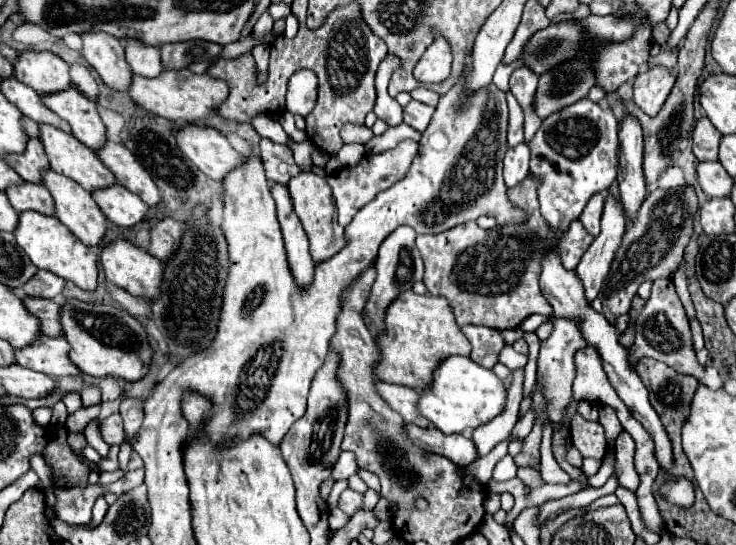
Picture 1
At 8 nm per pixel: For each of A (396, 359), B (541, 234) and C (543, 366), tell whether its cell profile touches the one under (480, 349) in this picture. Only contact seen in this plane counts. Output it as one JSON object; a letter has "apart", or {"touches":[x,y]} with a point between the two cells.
{"A":{"touches":[468,340]},"B":{"touches":[482,325]},"C":"apart"}

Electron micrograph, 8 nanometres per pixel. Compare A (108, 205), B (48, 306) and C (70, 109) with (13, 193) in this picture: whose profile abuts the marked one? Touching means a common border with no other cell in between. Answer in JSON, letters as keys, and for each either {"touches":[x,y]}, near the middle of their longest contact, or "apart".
{"A":"apart","B":"apart","C":"apart"}

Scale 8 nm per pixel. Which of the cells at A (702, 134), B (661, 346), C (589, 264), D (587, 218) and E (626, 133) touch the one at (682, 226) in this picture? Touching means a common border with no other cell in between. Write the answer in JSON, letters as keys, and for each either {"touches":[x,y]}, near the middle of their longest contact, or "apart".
{"A":"apart","B":{"touches":[662,278]},"C":{"touches":[613,258]},"D":"apart","E":{"touches":[640,207]}}

